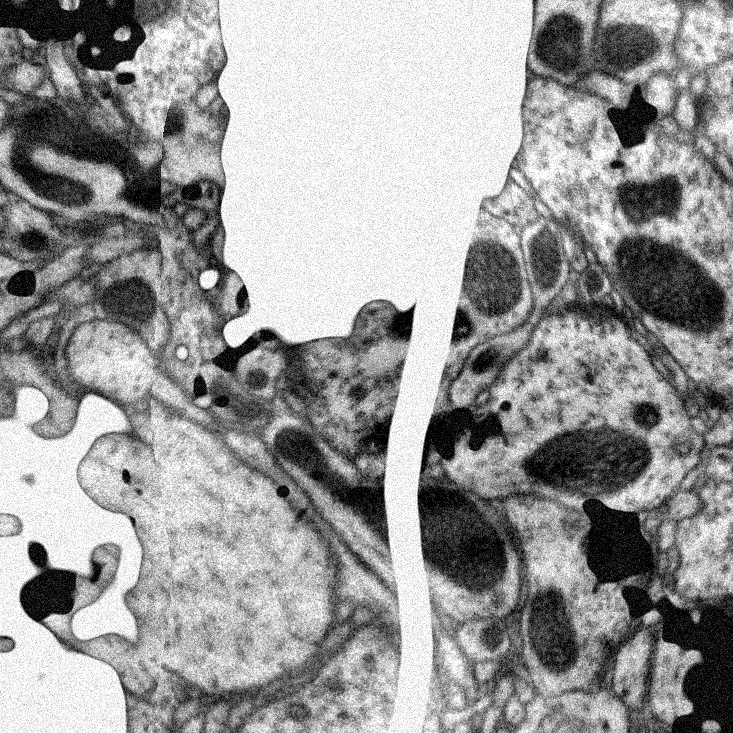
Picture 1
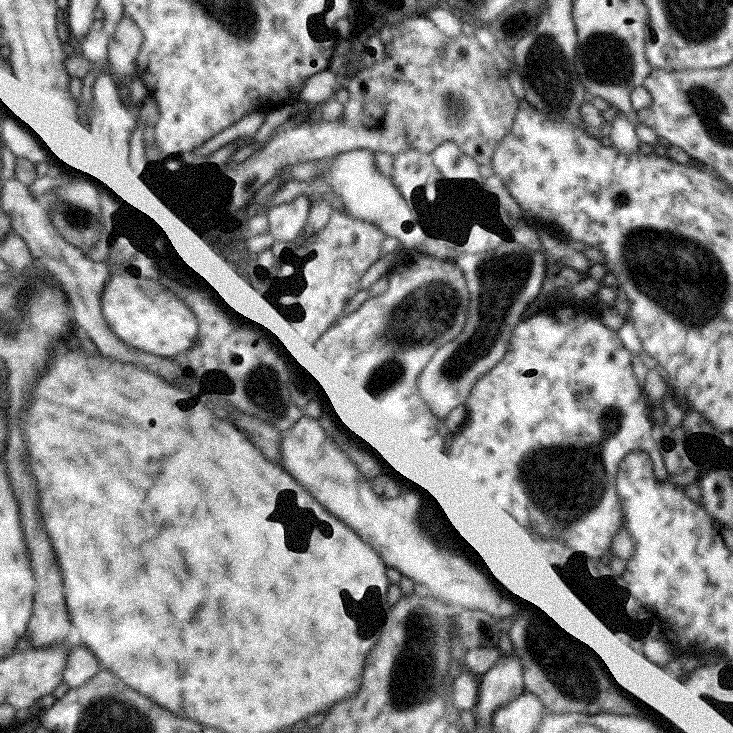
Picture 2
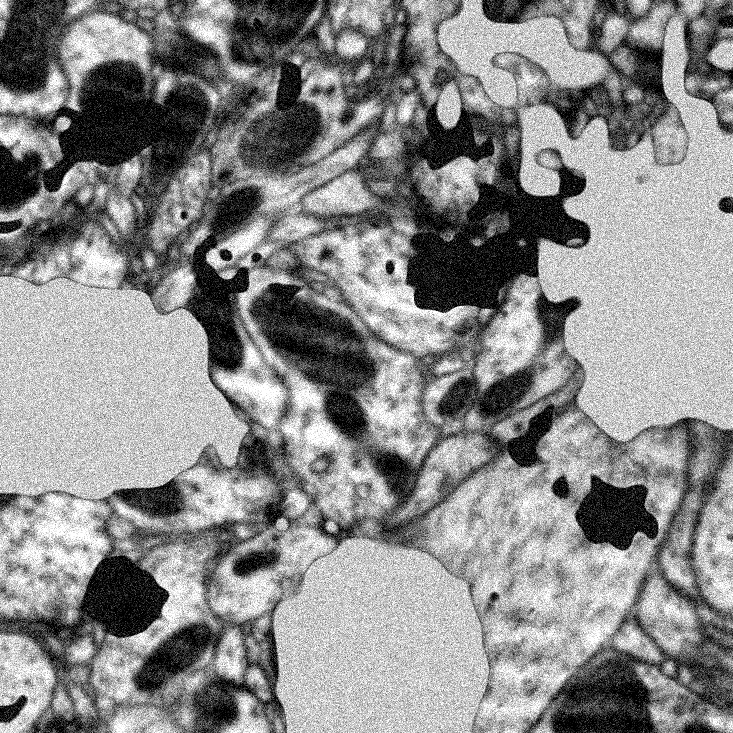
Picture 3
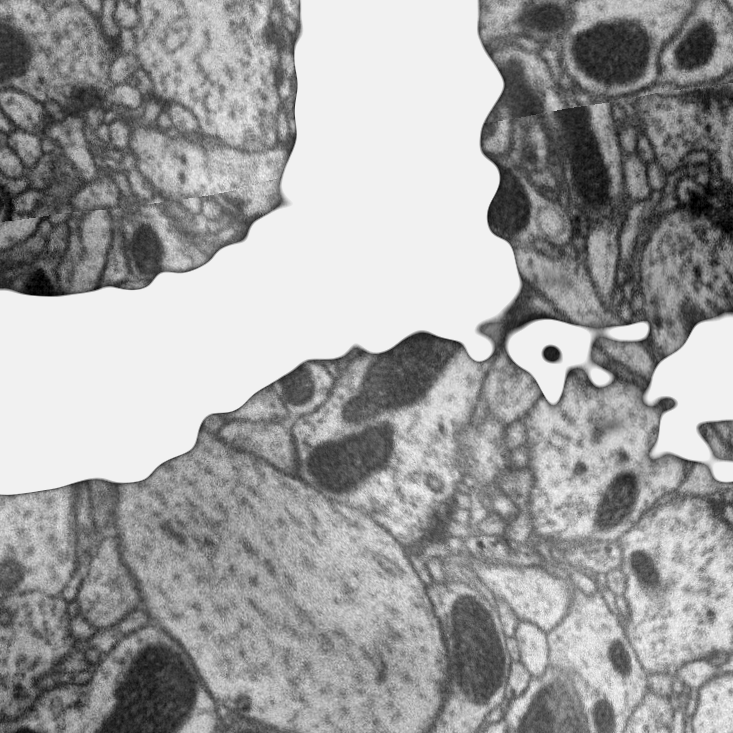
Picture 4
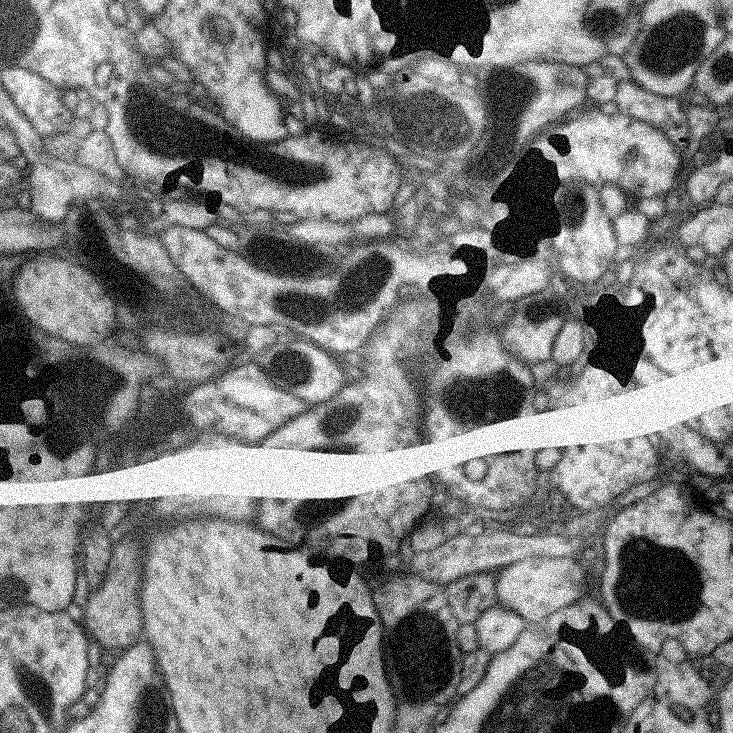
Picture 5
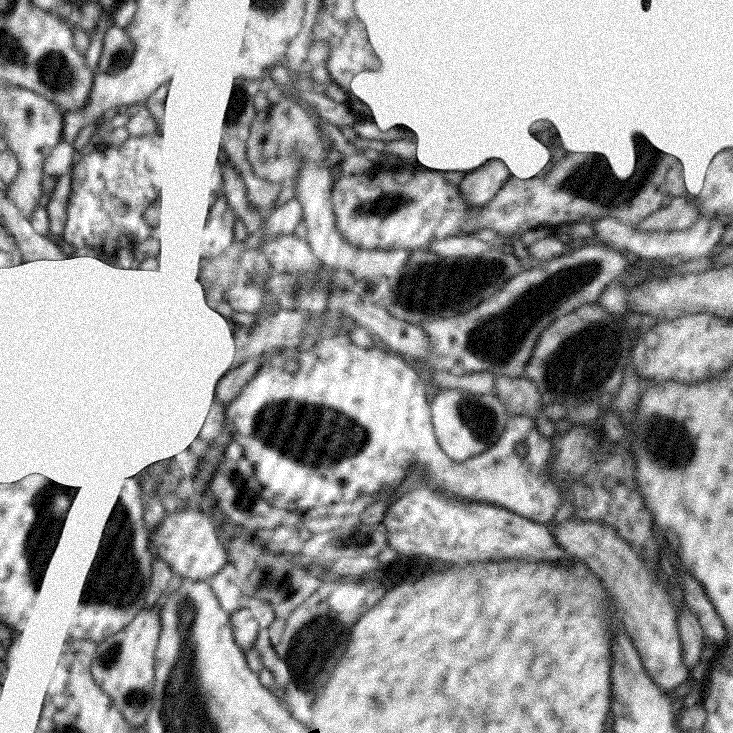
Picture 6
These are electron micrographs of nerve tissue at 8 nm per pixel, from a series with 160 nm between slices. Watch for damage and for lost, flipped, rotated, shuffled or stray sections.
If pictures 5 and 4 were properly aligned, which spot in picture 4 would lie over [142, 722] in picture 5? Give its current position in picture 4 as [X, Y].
[156, 693]

